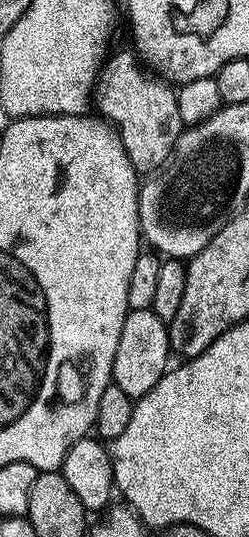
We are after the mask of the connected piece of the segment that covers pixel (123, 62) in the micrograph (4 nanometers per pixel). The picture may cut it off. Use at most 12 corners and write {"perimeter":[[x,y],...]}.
{"perimeter":[[130,49],[106,65],[98,113],[135,171],[167,165],[185,127],[176,91]]}

